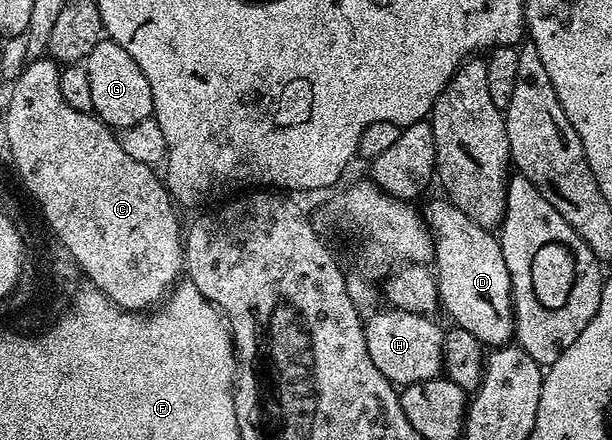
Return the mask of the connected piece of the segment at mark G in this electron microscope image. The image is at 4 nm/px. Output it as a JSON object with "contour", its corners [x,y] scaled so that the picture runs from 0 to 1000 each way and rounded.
{"contour":[[[172,89],[147,116],[141,155],[147,170],[147,218],[154,225],[150,257],[162,266],[178,293],[194,298],[219,289],[219,280],[232,280],[232,270],[248,264],[248,218],[245,189],[239,189],[239,170],[232,170],[232,152],[212,134],[212,123],[193,98]]]}

